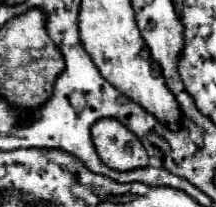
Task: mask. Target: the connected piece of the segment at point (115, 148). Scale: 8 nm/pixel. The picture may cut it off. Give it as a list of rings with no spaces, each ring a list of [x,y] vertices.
[[[99,119],[91,127],[93,145],[101,161],[117,171],[131,171],[149,165],[143,143],[117,119]]]

